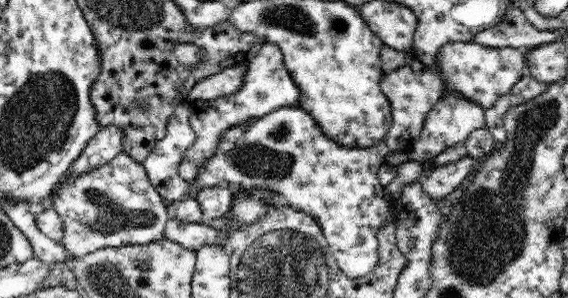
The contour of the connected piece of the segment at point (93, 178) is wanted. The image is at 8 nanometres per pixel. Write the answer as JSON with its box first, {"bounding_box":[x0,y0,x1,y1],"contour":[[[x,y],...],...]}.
{"bounding_box":[53,152,169,260],"contour":[[[124,152],[88,173],[69,175],[57,189],[53,210],[64,221],[62,245],[70,260],[98,249],[145,245],[163,238],[169,221],[166,203],[150,182],[144,166]]]}

